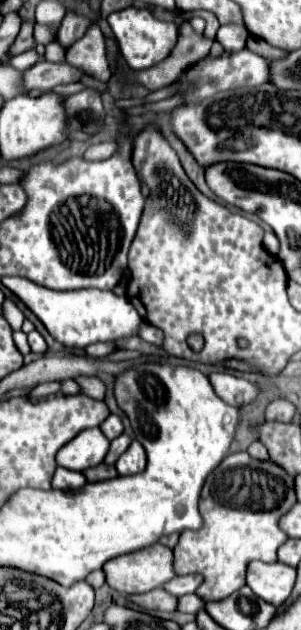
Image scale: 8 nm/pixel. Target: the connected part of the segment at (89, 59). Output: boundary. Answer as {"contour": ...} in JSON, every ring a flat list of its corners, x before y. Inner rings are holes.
{"contour":[[92,18,92,28,88,28,86,36,66,50,66,62,80,66,90,76,94,76,94,68,108,68,104,34,100,32,100,26,94,18]]}

